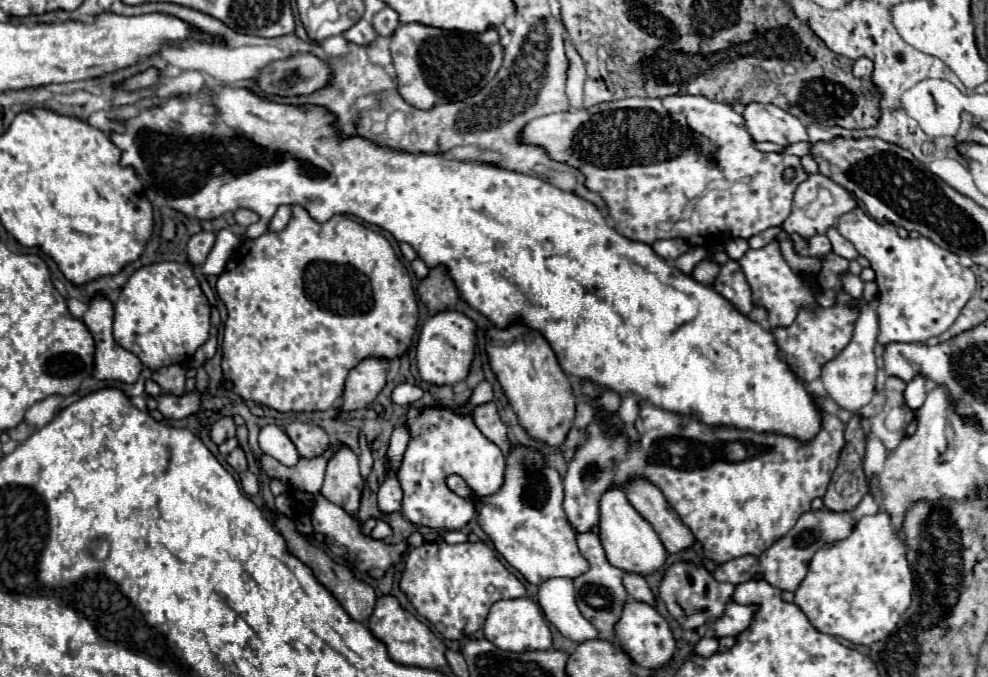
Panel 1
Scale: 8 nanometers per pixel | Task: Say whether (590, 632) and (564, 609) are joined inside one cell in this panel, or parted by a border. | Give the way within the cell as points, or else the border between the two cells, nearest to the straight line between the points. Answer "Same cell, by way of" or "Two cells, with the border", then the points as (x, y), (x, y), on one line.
Same cell, by way of (570, 624)

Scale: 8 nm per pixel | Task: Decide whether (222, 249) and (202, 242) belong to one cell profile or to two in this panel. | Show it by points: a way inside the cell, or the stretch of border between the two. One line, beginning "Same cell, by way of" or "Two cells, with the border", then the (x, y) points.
Two cells, with the border (198, 268), (203, 266), (203, 263), (207, 260), (207, 256), (215, 244), (216, 234)

